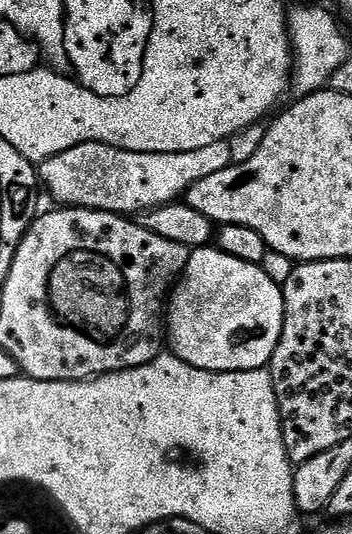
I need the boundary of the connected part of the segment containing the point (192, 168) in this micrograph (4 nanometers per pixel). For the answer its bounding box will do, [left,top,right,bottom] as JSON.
[38,141,232,215]

